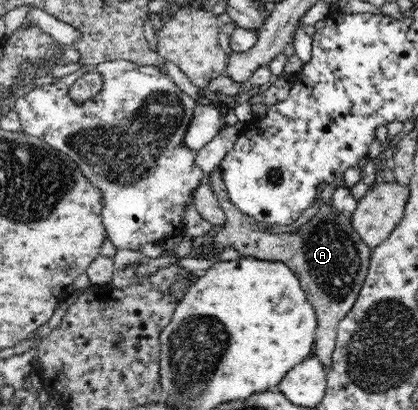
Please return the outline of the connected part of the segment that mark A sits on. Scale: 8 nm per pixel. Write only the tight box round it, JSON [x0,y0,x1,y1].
[206,167,371,369]

